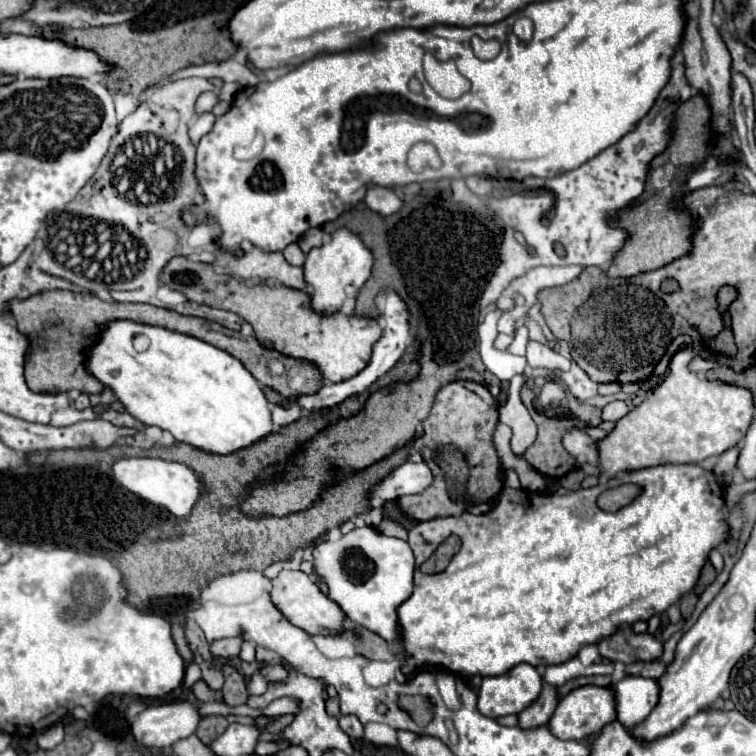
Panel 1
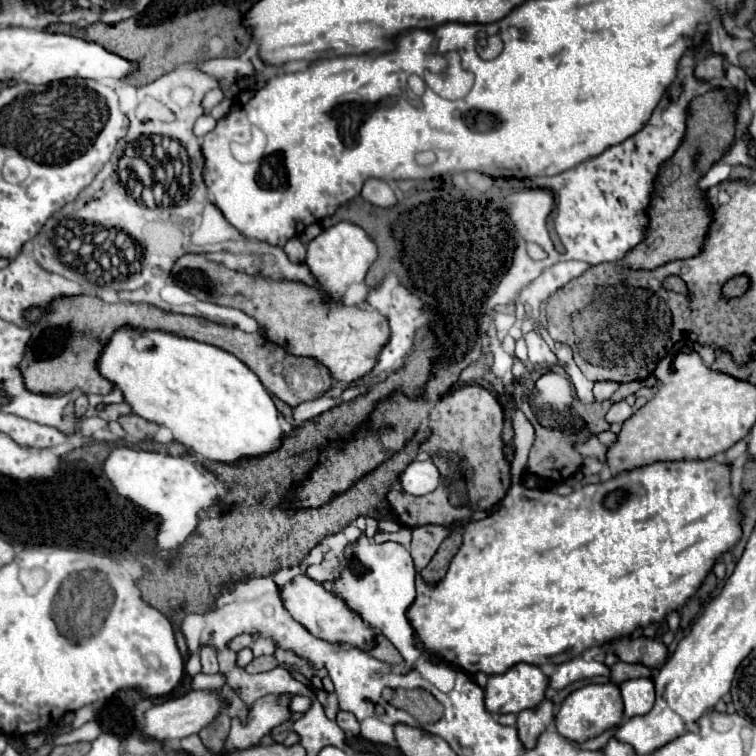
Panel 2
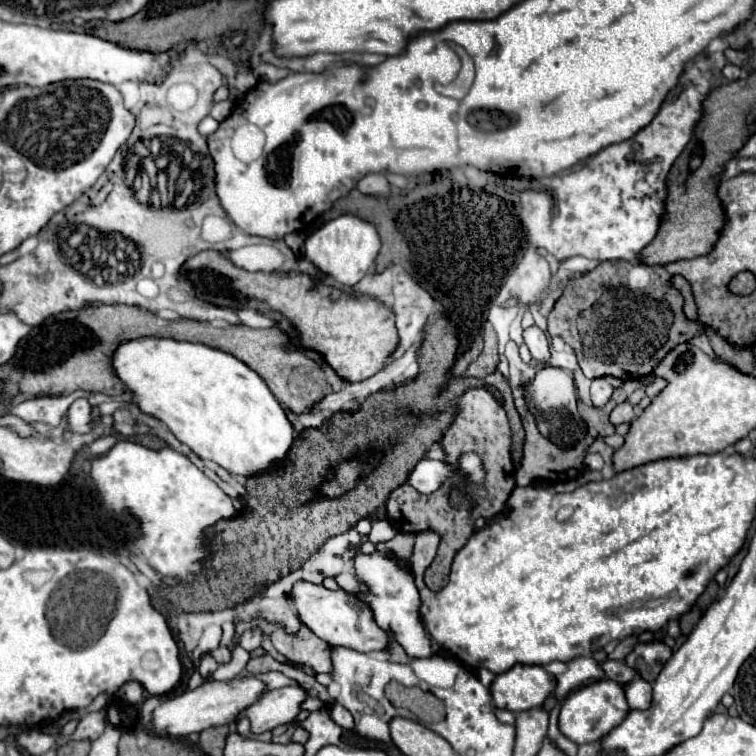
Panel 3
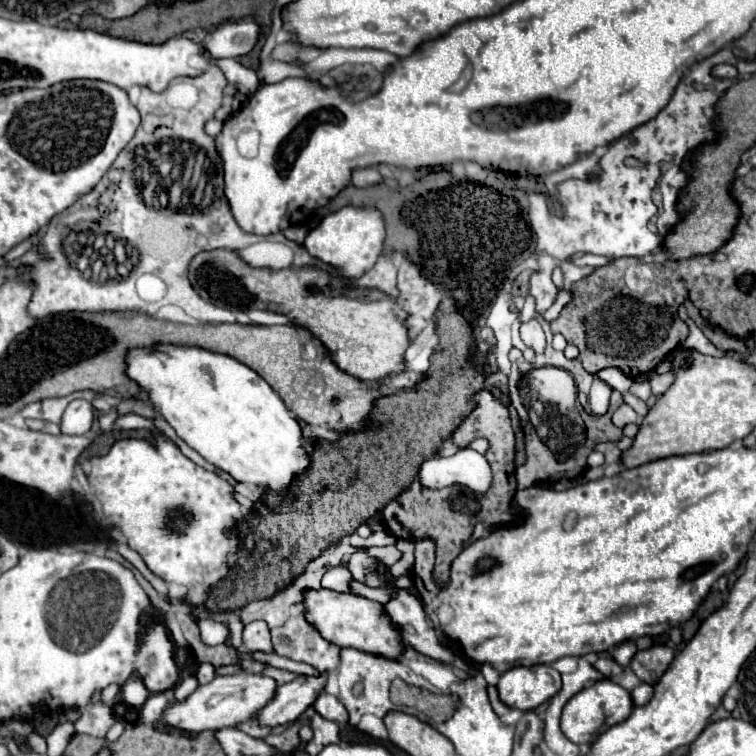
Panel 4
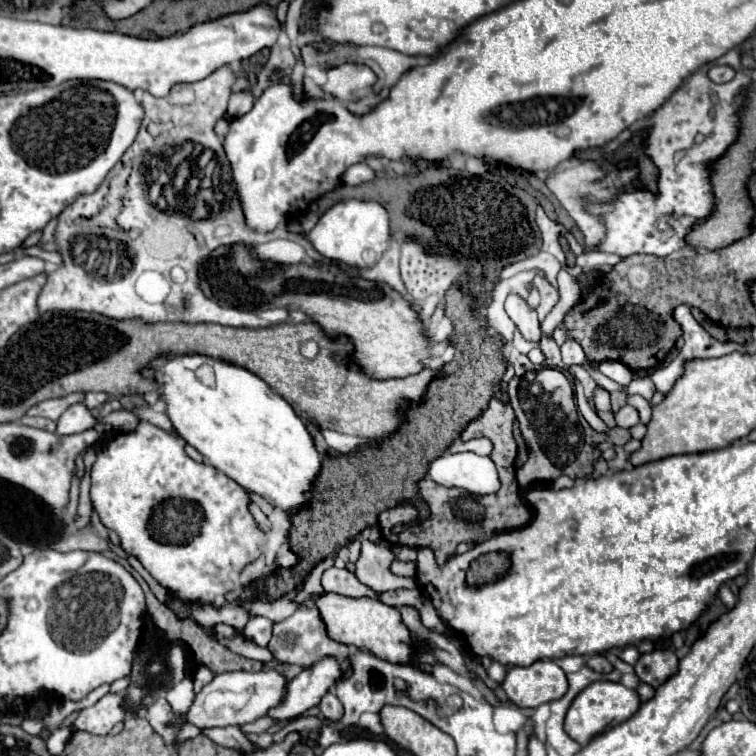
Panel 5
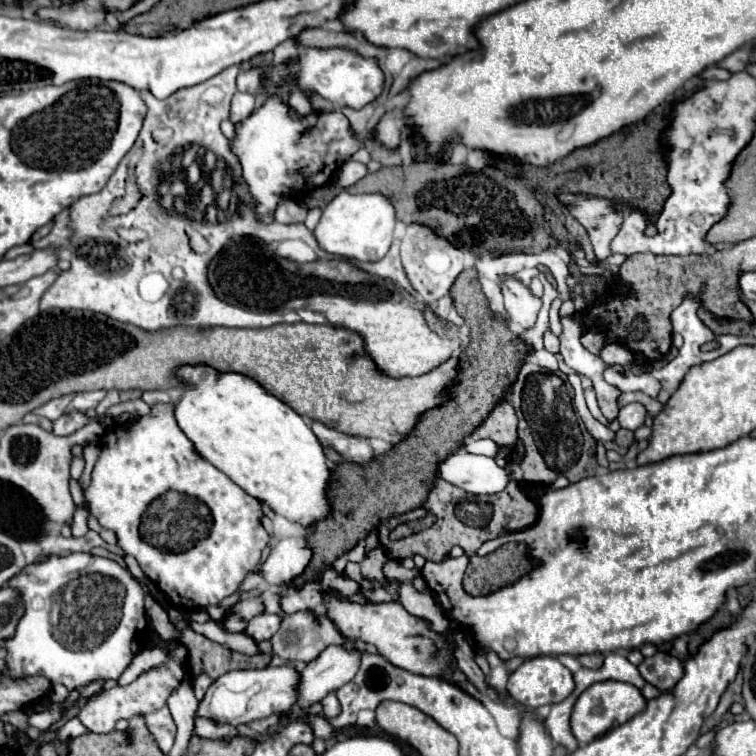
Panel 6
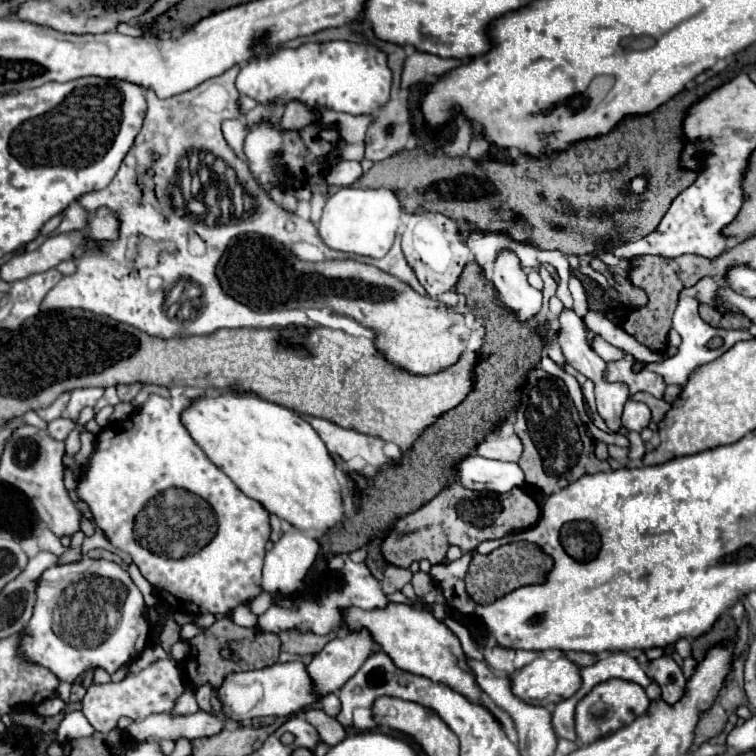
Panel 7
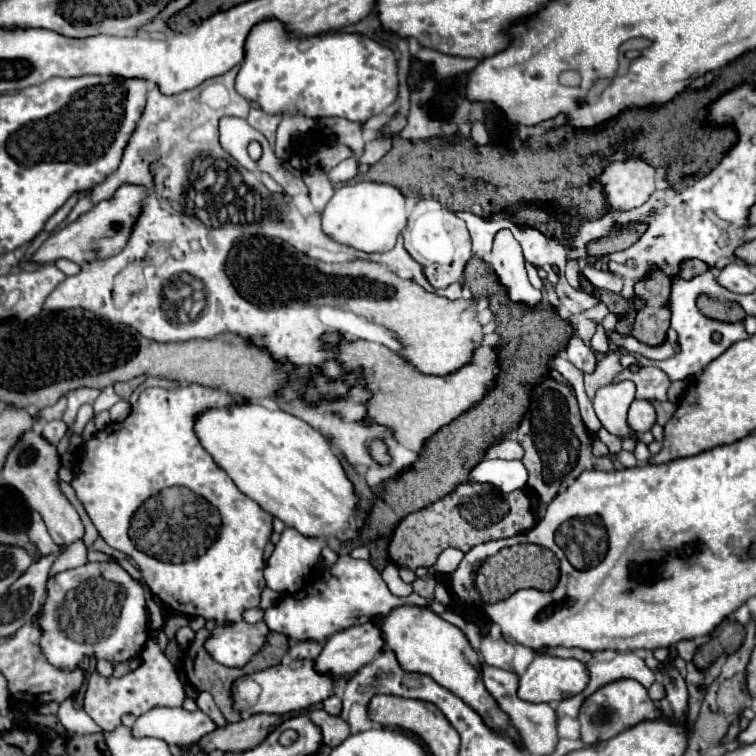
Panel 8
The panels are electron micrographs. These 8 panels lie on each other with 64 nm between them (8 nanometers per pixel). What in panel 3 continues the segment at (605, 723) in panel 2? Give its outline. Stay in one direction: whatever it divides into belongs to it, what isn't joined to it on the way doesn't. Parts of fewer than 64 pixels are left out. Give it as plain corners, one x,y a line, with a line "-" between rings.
600,680
594,684
588,684
574,694
566,698
560,710
560,732
568,736
574,744
588,744
600,740
608,730
618,726
626,714
630,712
624,688
614,680

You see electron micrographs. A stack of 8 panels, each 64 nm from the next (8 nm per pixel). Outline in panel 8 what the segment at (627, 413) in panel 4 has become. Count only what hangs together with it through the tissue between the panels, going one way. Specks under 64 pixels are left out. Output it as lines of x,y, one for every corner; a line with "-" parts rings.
634,400
632,402
632,408
628,412
628,424
634,432
642,434
642,432
648,432
652,430
656,422
656,410
652,406
652,402
648,400

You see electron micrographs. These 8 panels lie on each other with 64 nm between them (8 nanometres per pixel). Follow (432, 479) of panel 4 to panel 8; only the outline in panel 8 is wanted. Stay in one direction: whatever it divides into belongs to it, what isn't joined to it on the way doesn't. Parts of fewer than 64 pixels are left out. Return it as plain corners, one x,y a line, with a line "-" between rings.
482,460
472,468
468,482
488,482
498,486
502,492
522,490
528,484
528,470
520,460

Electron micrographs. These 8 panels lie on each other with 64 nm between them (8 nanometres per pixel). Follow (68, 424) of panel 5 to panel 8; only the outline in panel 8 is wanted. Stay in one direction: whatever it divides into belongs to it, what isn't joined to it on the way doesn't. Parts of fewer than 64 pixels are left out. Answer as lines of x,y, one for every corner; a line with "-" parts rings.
52,420
52,422
46,422
44,428
42,428
42,436
50,442
50,444
58,444
62,440
62,436
66,434
68,426
62,422
62,420

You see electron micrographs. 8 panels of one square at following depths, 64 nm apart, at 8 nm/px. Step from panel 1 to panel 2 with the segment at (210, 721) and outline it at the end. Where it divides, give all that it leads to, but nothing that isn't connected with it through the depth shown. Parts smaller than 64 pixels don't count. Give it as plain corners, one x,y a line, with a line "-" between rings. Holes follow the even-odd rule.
220,714
216,718
216,722
212,722
210,726
206,726
200,732
200,738
206,744
206,748
212,750
212,754
222,754
224,742
228,738
228,730
230,730
230,718
228,718
228,714
-
208,742
210,742
210,746
208,746

